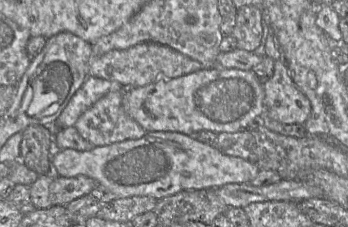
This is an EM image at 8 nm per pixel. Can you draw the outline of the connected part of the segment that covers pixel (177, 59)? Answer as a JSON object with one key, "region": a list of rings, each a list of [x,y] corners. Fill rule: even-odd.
{"region":[[[142,42],[127,49],[110,50],[101,56],[92,56],[89,62],[89,76],[117,81],[127,89],[146,86],[160,79],[176,78],[204,68],[202,63],[181,54],[170,46]]]}

